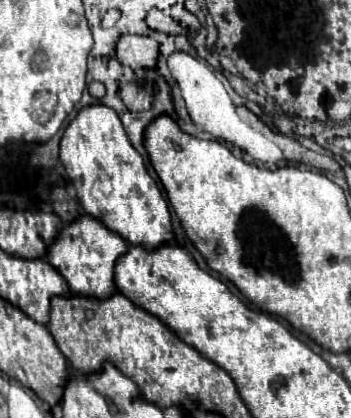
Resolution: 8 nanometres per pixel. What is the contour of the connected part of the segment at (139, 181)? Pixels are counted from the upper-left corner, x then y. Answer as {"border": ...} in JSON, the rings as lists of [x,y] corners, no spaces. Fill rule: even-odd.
{"border":[[[97,103],[77,113],[61,139],[61,163],[77,189],[85,213],[97,217],[127,243],[157,249],[173,237],[167,203],[157,183],[149,177],[141,155],[135,153],[119,115],[111,107]]]}

